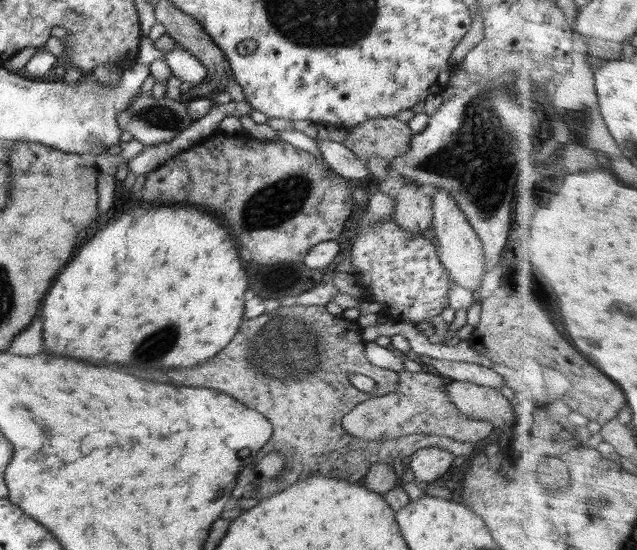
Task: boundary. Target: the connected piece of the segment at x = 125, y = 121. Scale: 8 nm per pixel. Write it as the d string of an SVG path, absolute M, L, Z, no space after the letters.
M148 91L139 94L128 108L116 115L116 123L122 131L129 131L133 139L140 141L144 146L155 145L171 141L183 129L187 129L194 121L189 117L187 106L180 101L163 96L153 98Z

